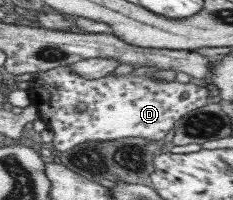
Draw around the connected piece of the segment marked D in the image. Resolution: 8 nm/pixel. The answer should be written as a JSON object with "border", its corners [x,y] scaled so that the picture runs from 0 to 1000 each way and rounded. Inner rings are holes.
{"border":[[[288,330],[146,360],[120,405],[129,510],[172,540],[172,600],[232,665],[219,715],[240,745],[236,770],[369,705],[541,685],[687,700],[798,560],[918,505],[893,485],[867,410],[854,425],[764,415],[678,385],[567,385],[558,365],[489,385],[476,360],[425,395],[361,400]],[[335,520],[361,520],[361,540],[335,550]]]}

